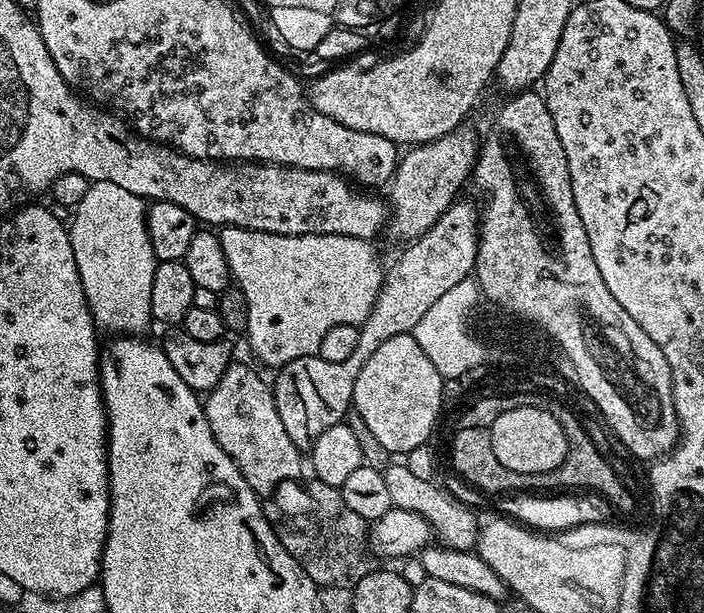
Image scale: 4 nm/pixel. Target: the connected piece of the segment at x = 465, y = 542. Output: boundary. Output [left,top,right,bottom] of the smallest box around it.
[383,463,478,552]

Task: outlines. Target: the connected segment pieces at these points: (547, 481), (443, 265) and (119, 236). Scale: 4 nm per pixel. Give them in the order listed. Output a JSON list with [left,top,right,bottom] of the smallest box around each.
[[452,412,635,512],[271,198,481,450],[68,180,157,334]]

